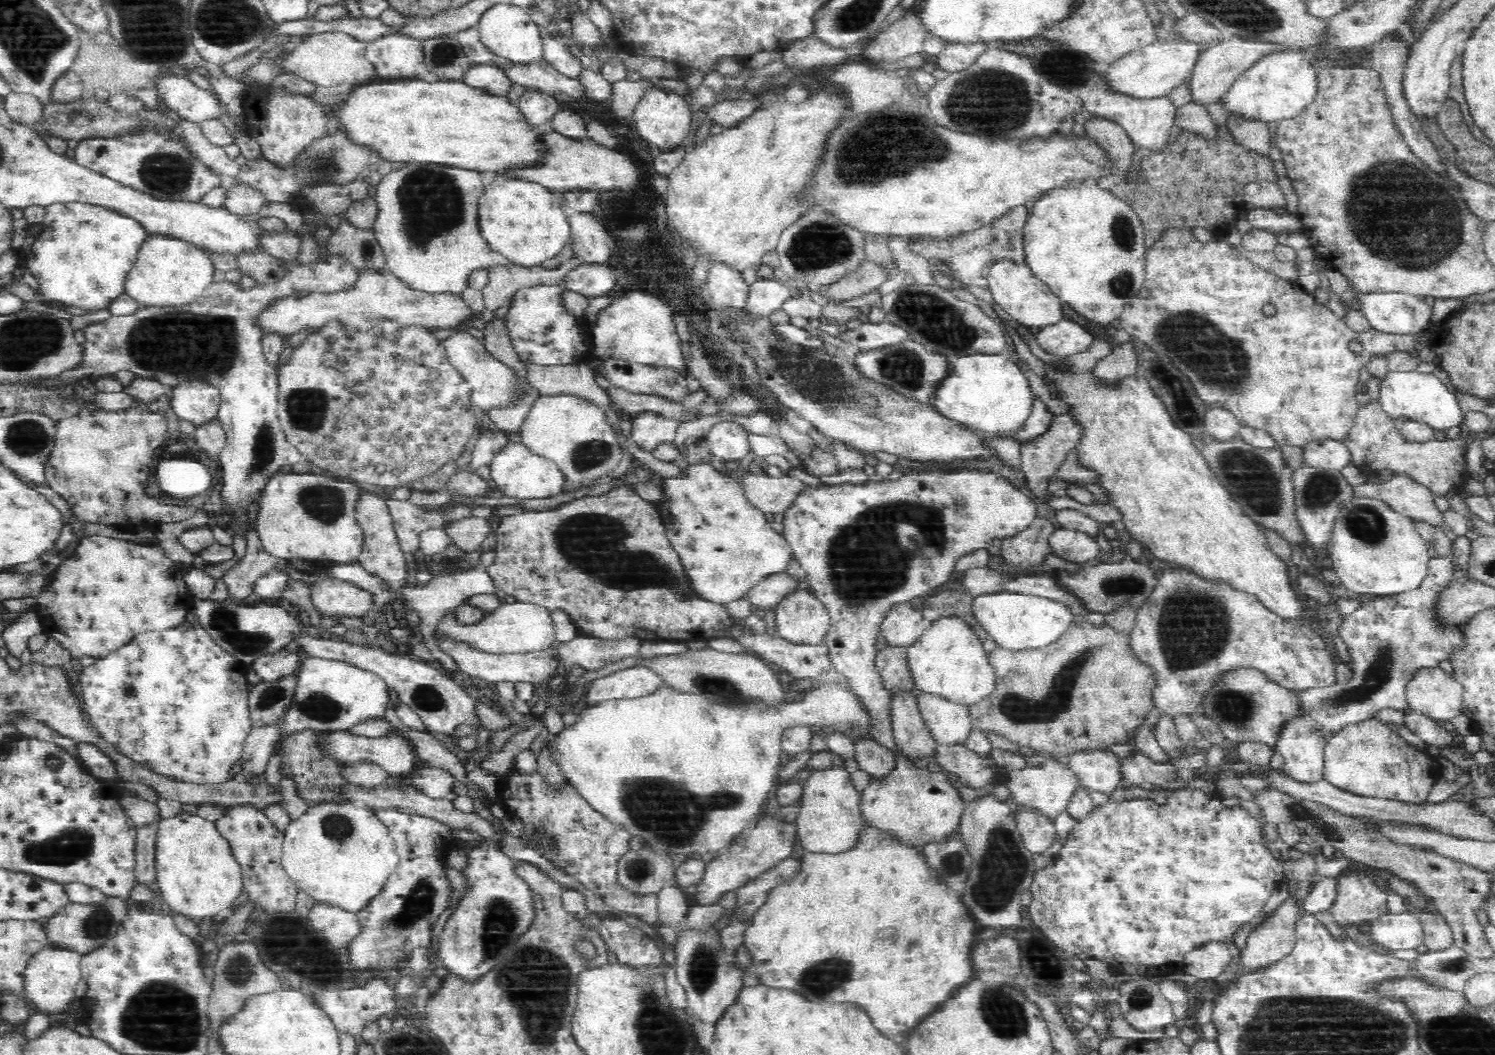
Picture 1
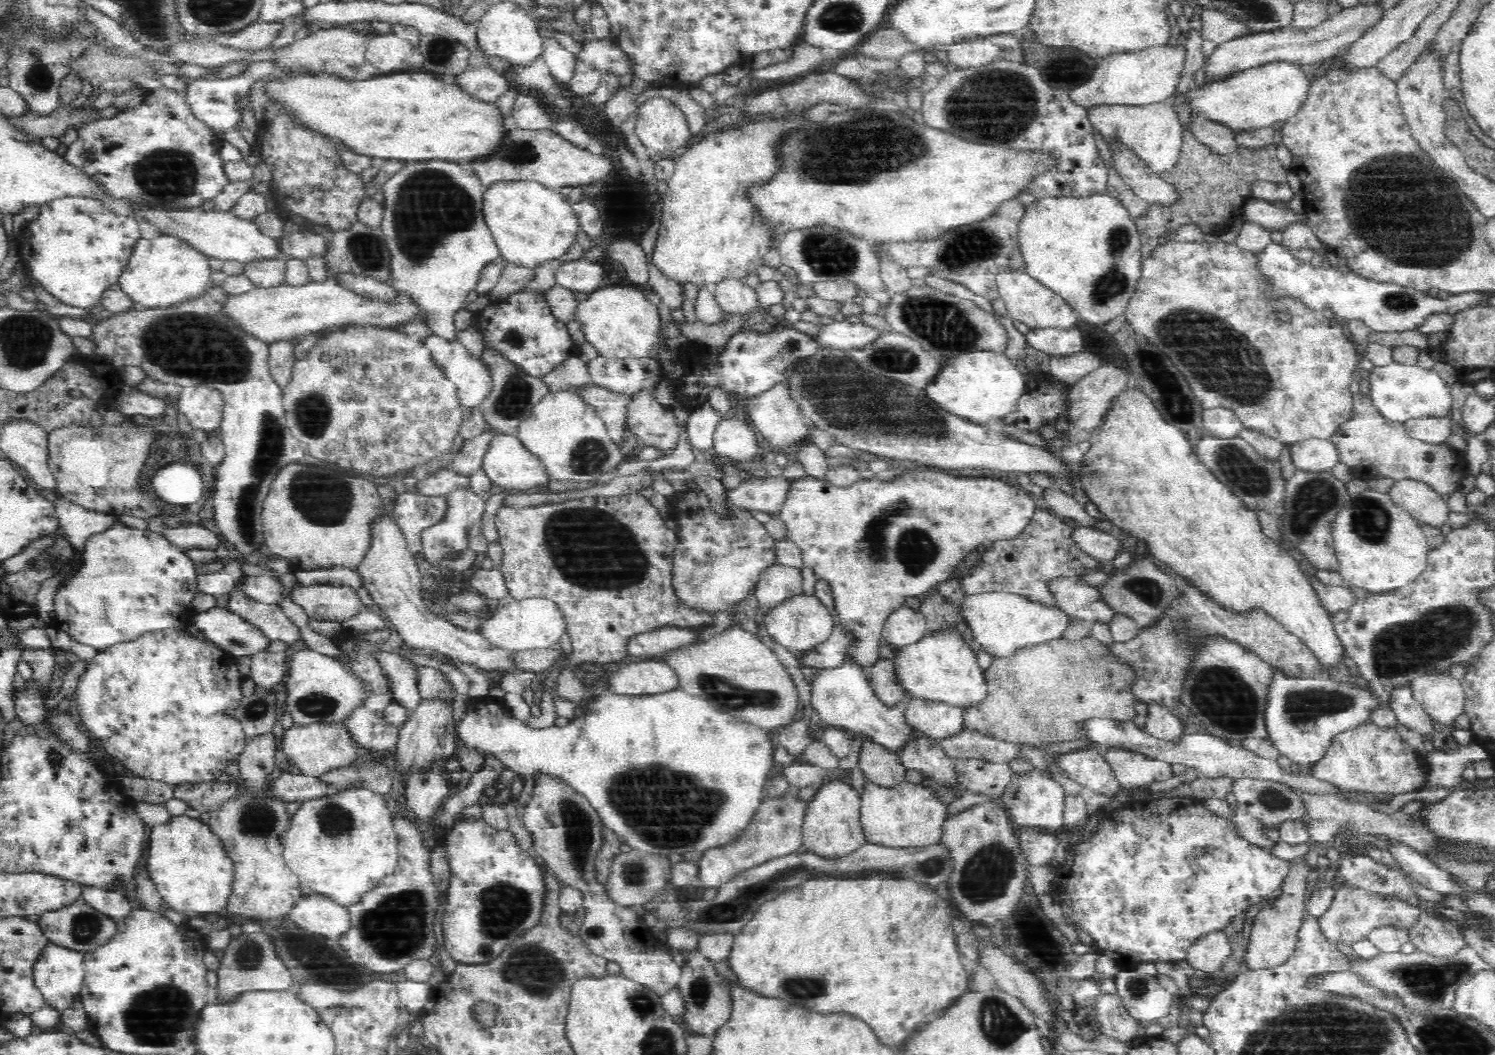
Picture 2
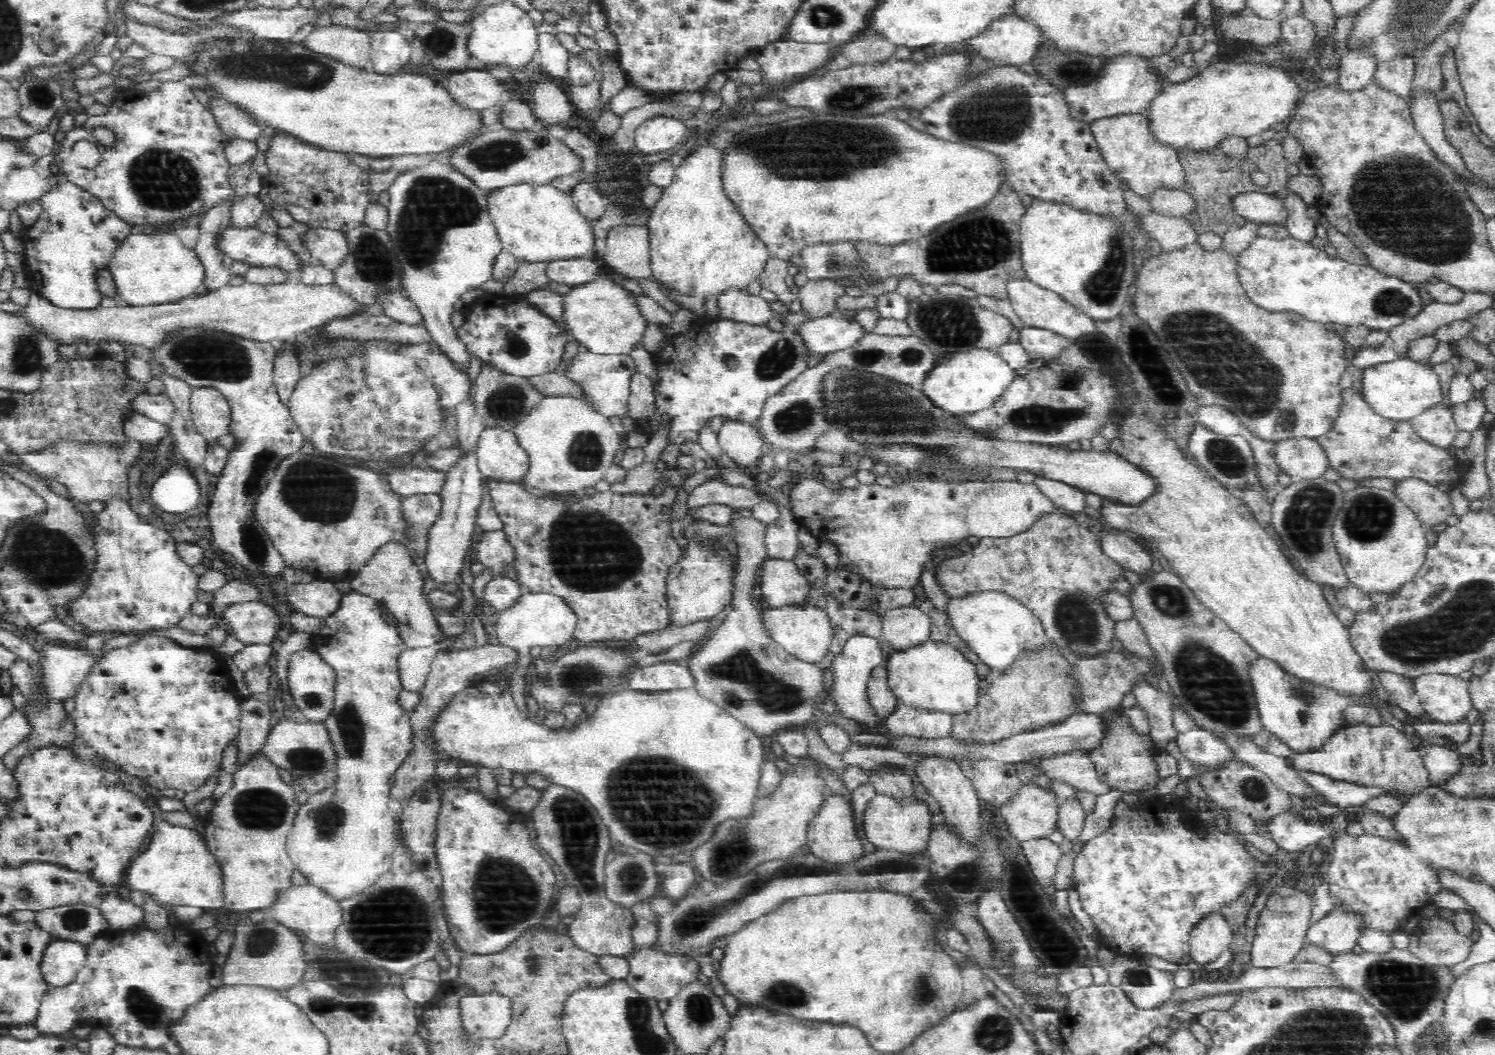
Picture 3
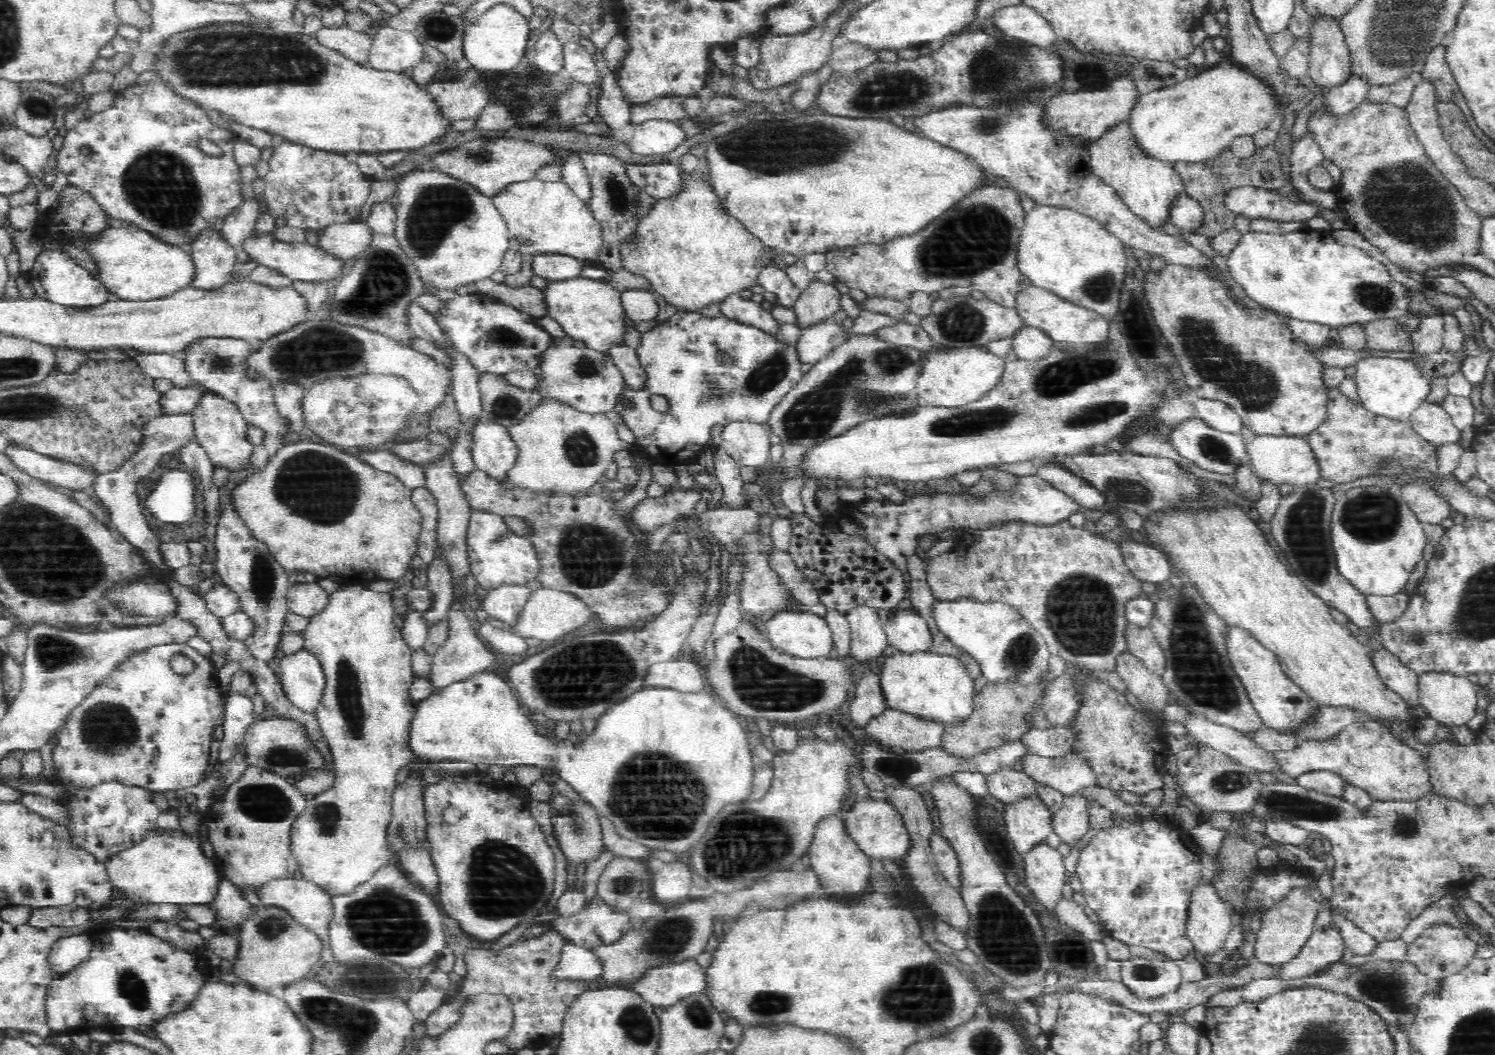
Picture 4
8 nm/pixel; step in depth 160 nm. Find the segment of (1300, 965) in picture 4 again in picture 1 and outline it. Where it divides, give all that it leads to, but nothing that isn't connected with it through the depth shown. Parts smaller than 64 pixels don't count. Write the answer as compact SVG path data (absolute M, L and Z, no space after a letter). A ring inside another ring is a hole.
M1349 867L1337 879L1338 898L1330 913L1342 927L1358 925L1387 915L1386 896L1388 891L1380 890L1364 874Z

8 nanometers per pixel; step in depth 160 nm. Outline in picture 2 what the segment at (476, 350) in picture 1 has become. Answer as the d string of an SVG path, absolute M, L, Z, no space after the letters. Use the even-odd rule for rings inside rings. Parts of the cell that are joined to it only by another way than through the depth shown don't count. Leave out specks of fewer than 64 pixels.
M433 334L426 338L426 346L461 390L459 399L466 410L479 407L493 392L493 369L482 358L472 356L456 338L448 340Z

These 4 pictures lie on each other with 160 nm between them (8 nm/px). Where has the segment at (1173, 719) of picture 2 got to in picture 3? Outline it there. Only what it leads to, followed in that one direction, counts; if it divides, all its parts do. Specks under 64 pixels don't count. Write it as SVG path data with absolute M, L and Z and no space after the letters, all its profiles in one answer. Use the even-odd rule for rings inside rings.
M1149 684L1136 688L1133 694L1137 700L1137 706L1146 713L1150 726L1148 735L1153 742L1156 742L1159 747L1164 747L1164 744L1179 735L1172 721L1174 699L1170 694L1158 691Z

